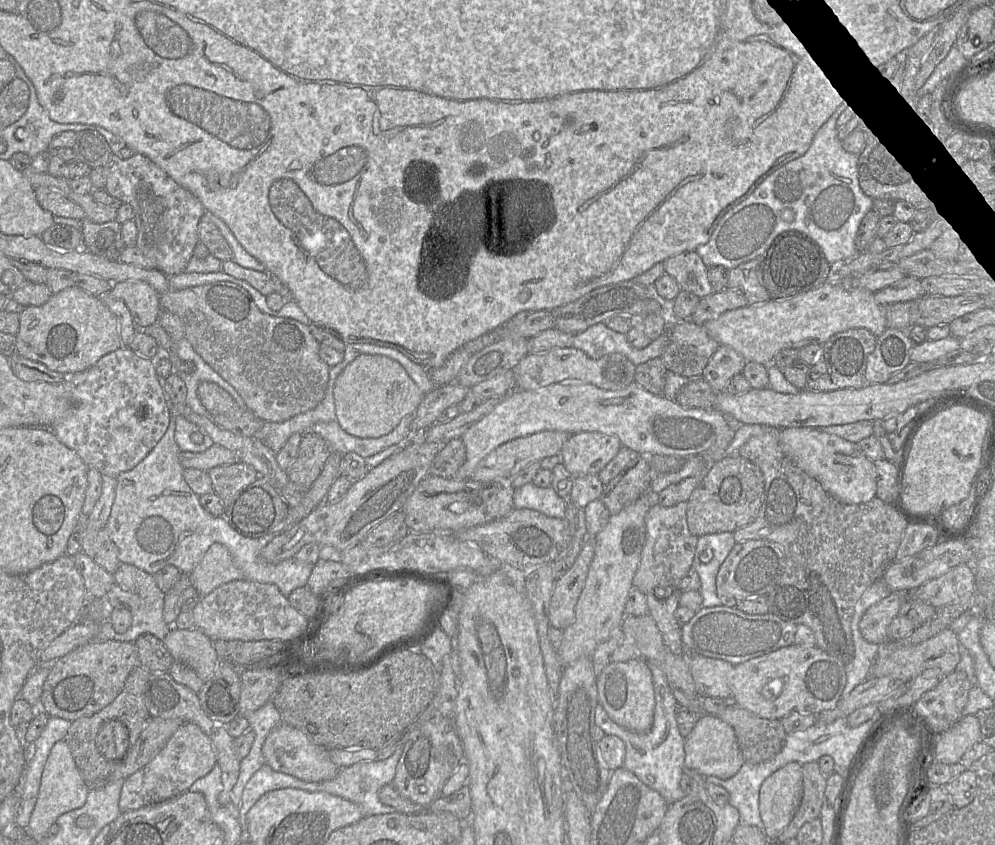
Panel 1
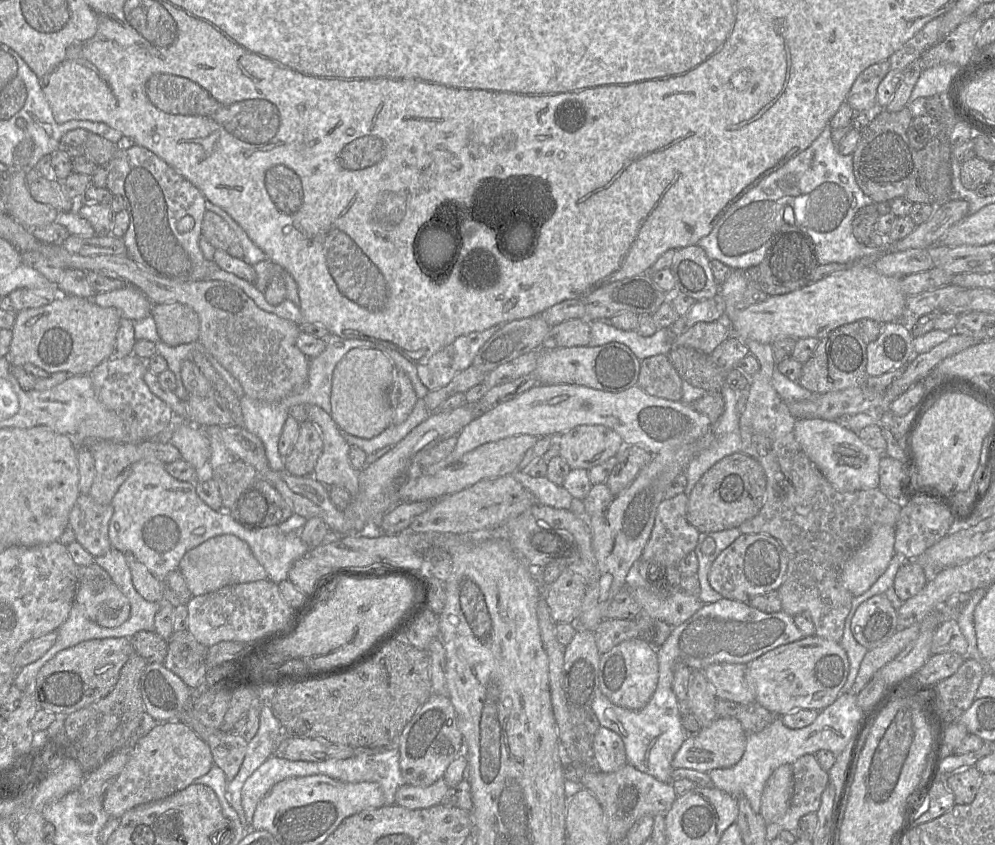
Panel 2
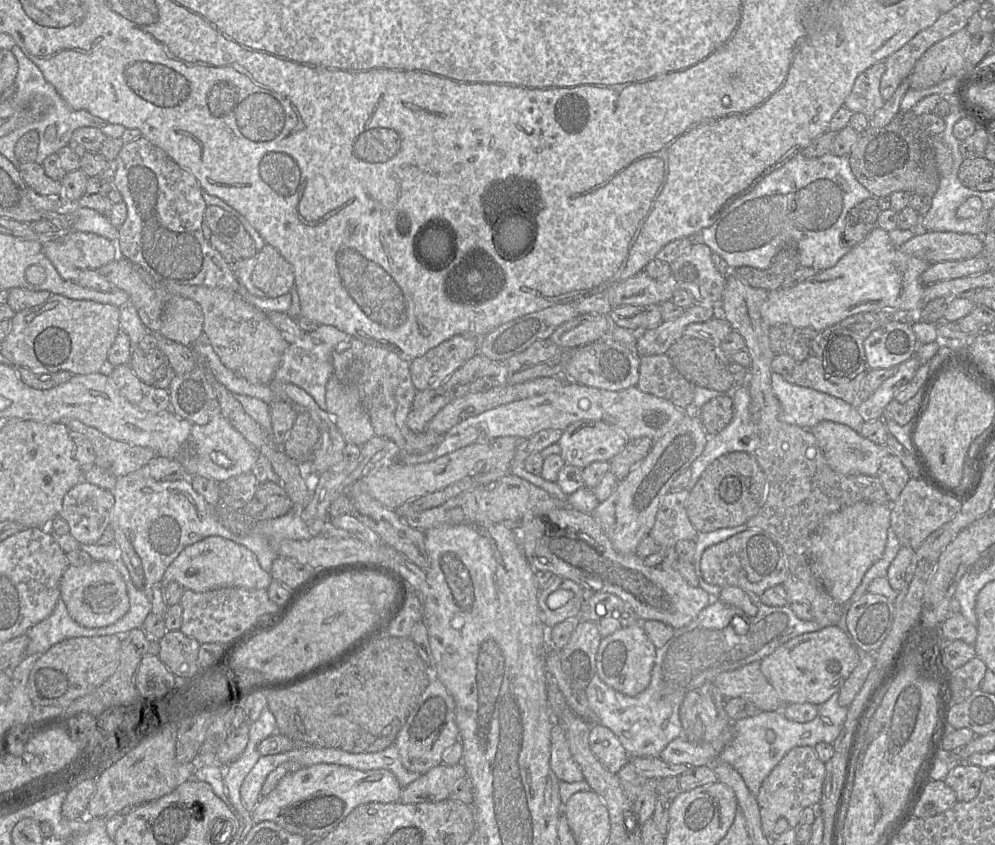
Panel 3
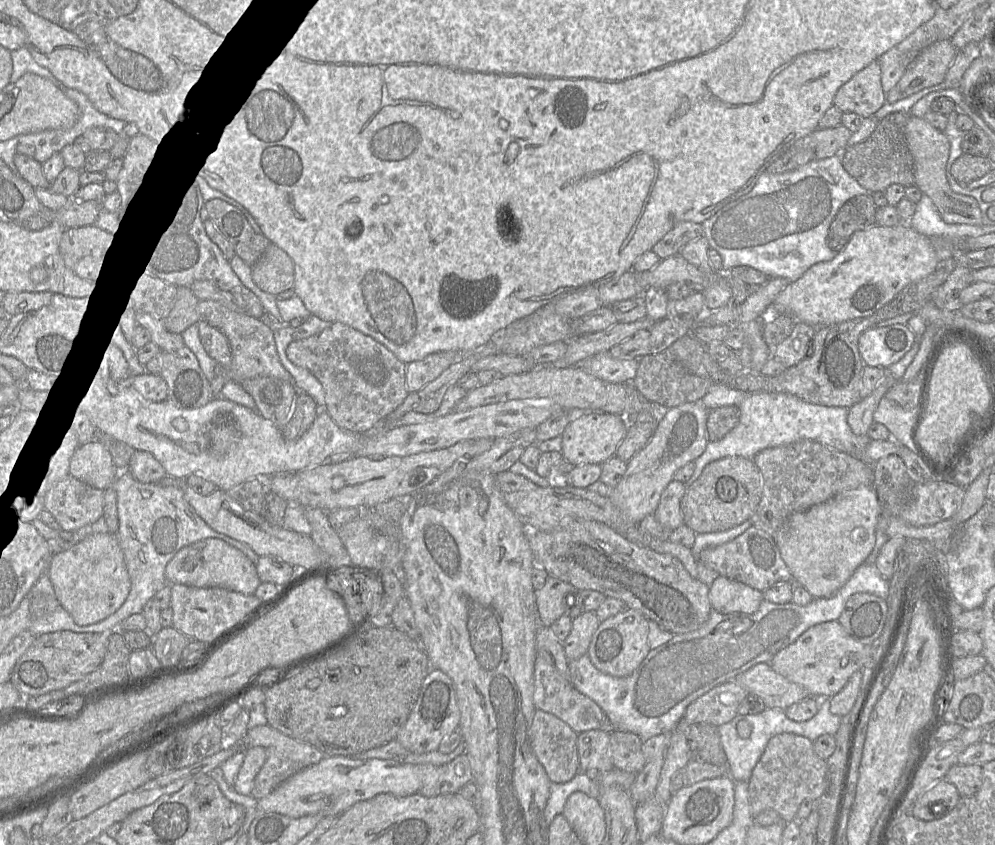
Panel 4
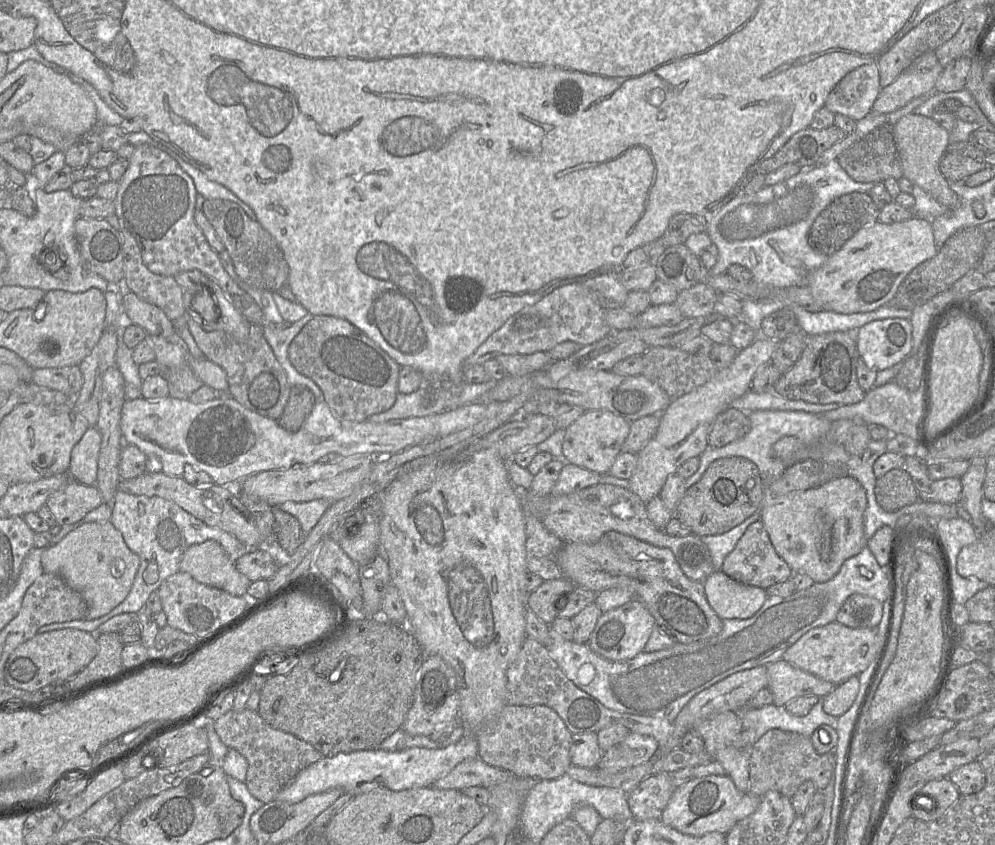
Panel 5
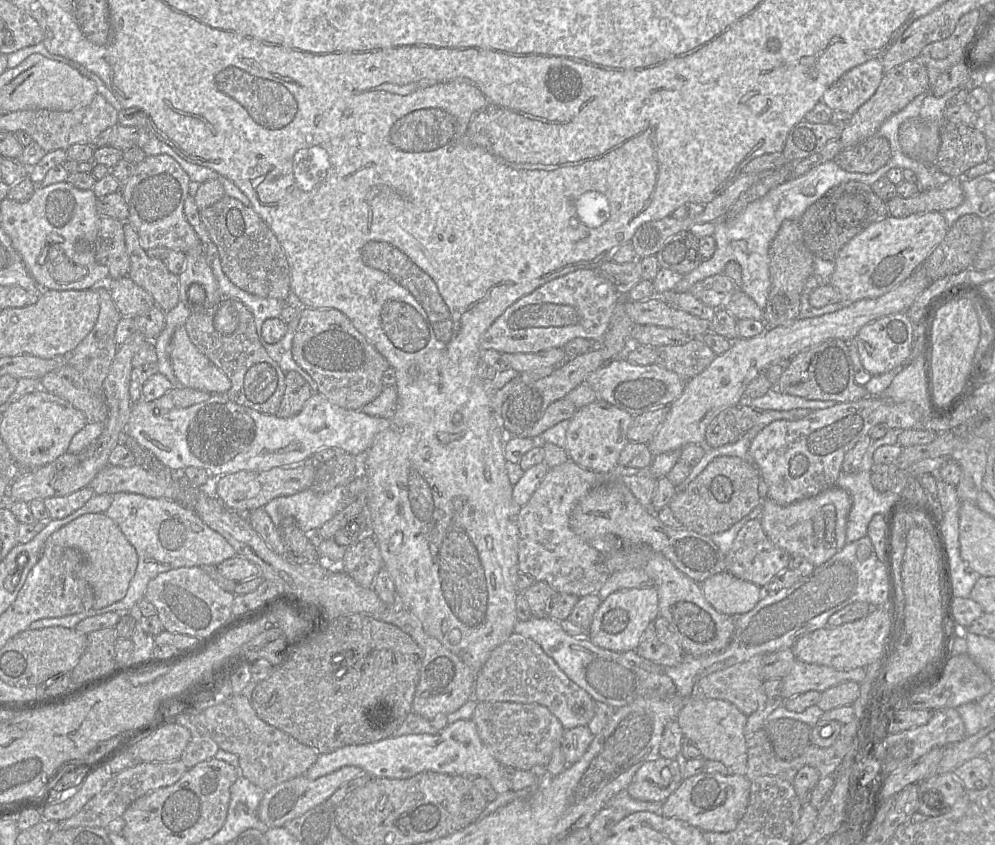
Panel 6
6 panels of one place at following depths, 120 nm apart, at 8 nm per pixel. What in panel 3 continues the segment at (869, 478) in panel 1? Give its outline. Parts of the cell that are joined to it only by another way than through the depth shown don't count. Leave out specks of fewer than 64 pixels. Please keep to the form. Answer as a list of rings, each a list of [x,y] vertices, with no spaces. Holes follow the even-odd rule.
[[[822,421],[811,428],[810,431],[822,450],[828,465],[842,475],[877,476],[882,459],[891,454],[886,444],[876,444],[843,424]]]

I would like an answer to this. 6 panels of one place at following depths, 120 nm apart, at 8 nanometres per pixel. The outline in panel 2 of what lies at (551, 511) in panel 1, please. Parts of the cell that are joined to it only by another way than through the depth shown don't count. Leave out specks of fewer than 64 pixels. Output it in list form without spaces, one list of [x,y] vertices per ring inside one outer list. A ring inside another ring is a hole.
[[[516,470],[512,475],[535,496],[537,504],[571,510],[573,497],[563,486],[554,484],[546,476],[534,478],[520,470]]]

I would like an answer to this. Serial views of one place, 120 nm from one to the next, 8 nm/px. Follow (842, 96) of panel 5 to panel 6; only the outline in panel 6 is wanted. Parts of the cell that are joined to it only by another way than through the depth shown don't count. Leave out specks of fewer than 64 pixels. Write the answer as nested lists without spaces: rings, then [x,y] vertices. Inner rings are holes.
[[[872,59],[843,74],[820,101],[833,111],[853,114],[876,92],[883,76],[881,60]]]

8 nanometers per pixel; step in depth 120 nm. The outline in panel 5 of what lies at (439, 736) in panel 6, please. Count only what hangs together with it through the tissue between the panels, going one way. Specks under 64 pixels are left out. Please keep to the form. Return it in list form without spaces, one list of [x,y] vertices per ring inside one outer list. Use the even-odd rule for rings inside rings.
[[[466,734],[457,743],[445,748],[427,749],[410,748],[400,752],[388,752],[380,749],[360,750],[350,753],[339,753],[333,757],[322,757],[319,761],[300,771],[275,797],[275,800],[296,804],[310,795],[319,794],[331,789],[341,789],[352,796],[368,793],[379,787],[392,791],[433,786],[440,778],[448,775],[459,763],[478,756],[478,743],[473,734]]]

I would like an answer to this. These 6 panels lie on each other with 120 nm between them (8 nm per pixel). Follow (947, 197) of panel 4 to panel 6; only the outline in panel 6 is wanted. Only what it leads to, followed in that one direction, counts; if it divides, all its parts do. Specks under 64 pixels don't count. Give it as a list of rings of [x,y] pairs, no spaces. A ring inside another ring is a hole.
[[[920,117],[903,122],[898,131],[901,149],[908,157],[934,165],[941,144],[939,125]]]

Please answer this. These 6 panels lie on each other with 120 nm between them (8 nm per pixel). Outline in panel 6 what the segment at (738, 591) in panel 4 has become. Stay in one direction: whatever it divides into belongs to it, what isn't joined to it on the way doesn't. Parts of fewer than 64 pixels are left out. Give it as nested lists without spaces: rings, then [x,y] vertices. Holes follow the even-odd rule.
[[[726,571],[709,577],[701,586],[705,599],[716,611],[733,617],[752,610],[764,594],[762,588]]]

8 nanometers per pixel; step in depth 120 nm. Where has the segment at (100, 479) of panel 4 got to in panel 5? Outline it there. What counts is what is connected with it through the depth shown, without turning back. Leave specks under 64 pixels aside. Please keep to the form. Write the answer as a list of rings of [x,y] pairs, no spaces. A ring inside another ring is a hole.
[[[90,426],[71,451],[68,474],[72,479],[96,485],[101,434],[97,427]]]

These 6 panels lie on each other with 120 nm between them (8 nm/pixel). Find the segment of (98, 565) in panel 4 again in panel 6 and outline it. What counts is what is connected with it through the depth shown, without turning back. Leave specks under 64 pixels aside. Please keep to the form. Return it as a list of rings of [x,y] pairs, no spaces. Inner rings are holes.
[[[86,513],[57,531],[46,540],[46,546],[64,546],[77,549],[83,555],[78,577],[89,583],[94,592],[94,609],[100,609],[121,600],[135,573],[138,555],[118,525],[105,513]]]

